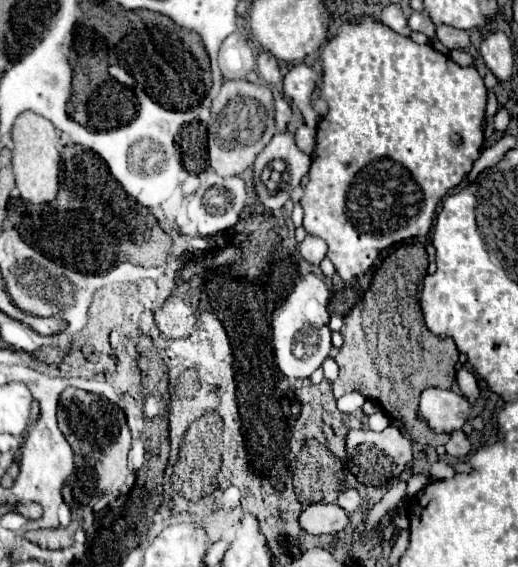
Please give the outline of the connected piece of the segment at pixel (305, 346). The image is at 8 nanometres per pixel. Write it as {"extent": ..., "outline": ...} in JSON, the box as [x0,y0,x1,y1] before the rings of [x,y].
{"extent":[270,274,332,378],"outline":[[[306,274],[294,284],[288,296],[282,298],[280,304],[274,308],[270,318],[272,346],[274,346],[276,364],[284,376],[308,378],[328,358],[328,352],[332,348],[330,340],[332,332],[328,328],[330,322],[328,300],[330,300],[330,290],[326,288],[326,284],[316,274]]]}

